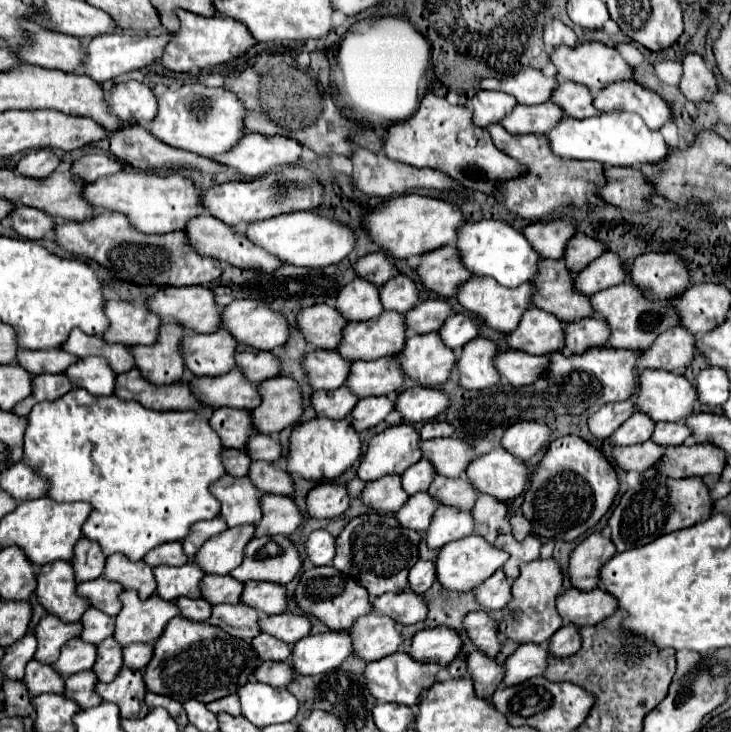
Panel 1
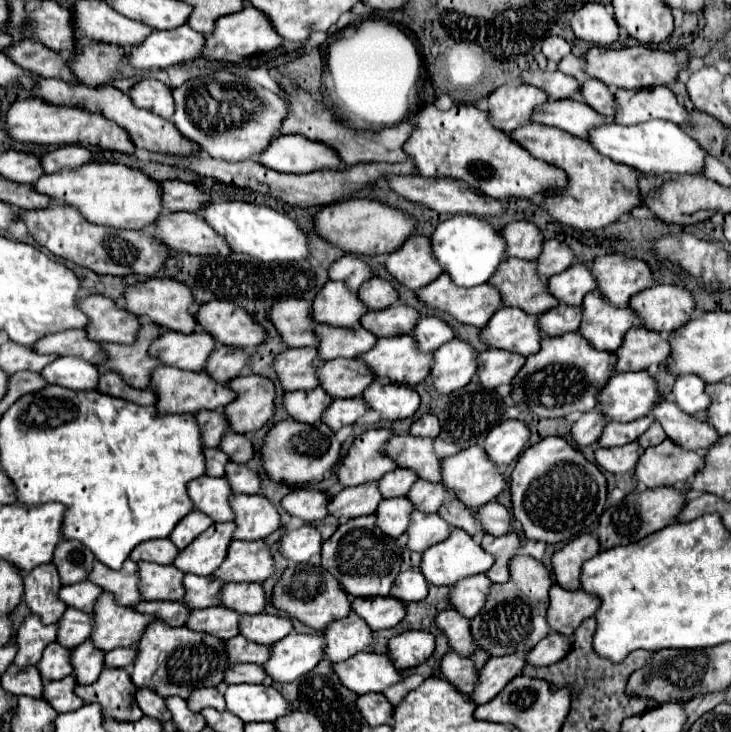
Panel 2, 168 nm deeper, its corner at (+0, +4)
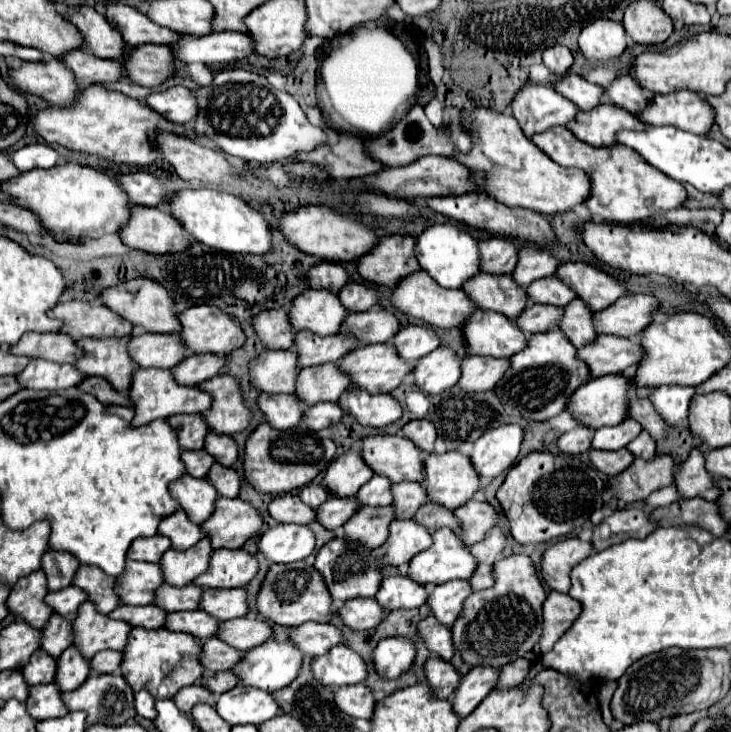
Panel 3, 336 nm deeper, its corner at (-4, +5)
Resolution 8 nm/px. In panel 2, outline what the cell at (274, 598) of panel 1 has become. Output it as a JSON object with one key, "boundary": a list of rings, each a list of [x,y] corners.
{"boundary":[[[225,584],[223,606],[235,608],[239,614],[261,614],[265,610],[265,590],[261,584]]]}

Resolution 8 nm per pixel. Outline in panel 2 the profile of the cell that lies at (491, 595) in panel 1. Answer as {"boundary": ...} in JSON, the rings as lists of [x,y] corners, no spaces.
{"boundary":[[[485,574],[469,576],[467,580],[461,580],[459,584],[453,586],[449,598],[455,610],[459,610],[467,618],[475,618],[487,602],[489,588],[491,588],[491,580]]]}

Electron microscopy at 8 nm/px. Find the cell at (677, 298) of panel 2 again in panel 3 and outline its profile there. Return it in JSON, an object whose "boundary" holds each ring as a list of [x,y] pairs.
{"boundary":[[[623,295],[607,309],[595,313],[595,331],[597,335],[635,339],[653,321],[657,309],[659,303],[653,295]]]}

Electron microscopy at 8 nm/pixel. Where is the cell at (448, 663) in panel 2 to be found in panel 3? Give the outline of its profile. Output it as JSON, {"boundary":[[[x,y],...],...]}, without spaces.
{"boundary":[[[431,655],[425,663],[425,681],[433,689],[433,695],[437,699],[449,699],[459,685],[461,675],[453,669],[449,661],[439,659],[437,655]]]}

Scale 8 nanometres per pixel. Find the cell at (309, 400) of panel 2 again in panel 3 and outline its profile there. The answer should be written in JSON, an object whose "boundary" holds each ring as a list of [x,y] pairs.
{"boundary":[[[261,393],[257,397],[257,407],[265,415],[265,421],[279,431],[291,429],[299,425],[303,417],[303,409],[295,395],[267,395]]]}

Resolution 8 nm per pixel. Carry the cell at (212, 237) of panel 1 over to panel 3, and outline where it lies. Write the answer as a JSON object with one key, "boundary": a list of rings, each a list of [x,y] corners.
{"boundary":[[[133,205],[127,223],[119,229],[123,245],[147,253],[183,251],[191,235],[179,227],[179,221],[165,209]]]}

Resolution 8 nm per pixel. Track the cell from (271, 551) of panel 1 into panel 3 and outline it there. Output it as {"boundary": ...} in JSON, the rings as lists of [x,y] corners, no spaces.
{"boundary":[[[219,549],[213,551],[207,571],[193,579],[193,583],[211,589],[233,589],[245,587],[255,577],[255,573],[257,573],[255,555],[243,549]]]}

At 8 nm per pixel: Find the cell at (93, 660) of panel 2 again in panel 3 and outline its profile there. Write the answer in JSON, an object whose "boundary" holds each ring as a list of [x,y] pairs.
{"boundary":[[[69,647],[65,649],[59,657],[57,657],[57,673],[55,673],[55,685],[59,687],[59,691],[71,691],[77,689],[79,685],[85,683],[85,679],[89,677],[89,661],[83,659],[77,651],[77,647]]]}

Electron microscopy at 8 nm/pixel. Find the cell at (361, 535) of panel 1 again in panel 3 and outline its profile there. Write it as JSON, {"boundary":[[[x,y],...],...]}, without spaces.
{"boundary":[[[335,537],[327,545],[323,545],[315,559],[315,569],[323,575],[323,581],[333,599],[349,601],[357,597],[373,597],[375,589],[379,587],[383,575],[379,571],[377,557],[373,559],[373,551],[367,547],[359,547],[359,543],[347,543],[343,537]]]}

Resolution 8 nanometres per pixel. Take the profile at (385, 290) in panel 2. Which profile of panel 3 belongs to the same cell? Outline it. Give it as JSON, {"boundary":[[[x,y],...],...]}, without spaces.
{"boundary":[[[345,283],[343,289],[337,293],[339,301],[347,311],[367,311],[377,305],[377,291],[361,285],[361,283]]]}

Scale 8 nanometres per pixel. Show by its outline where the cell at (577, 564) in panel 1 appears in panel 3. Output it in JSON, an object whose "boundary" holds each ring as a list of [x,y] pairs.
{"boundary":[[[563,539],[551,545],[541,559],[541,577],[551,591],[567,593],[571,587],[571,567],[575,567],[583,557],[593,553],[591,543],[579,539]]]}

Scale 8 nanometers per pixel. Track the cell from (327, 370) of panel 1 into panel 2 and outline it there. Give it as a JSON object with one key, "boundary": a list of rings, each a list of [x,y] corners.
{"boundary":[[[287,348],[281,352],[273,368],[279,376],[281,386],[287,392],[293,390],[313,390],[319,386],[317,368],[323,364],[315,348]]]}

